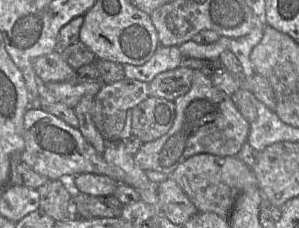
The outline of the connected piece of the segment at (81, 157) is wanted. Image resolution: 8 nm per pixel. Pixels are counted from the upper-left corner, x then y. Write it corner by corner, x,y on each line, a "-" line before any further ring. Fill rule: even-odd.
35,104
31,105
24,115
23,137
25,147
21,161
50,180
68,182
78,174
92,173
108,176
118,184
126,184
126,173
121,168
107,163
78,128
68,125

